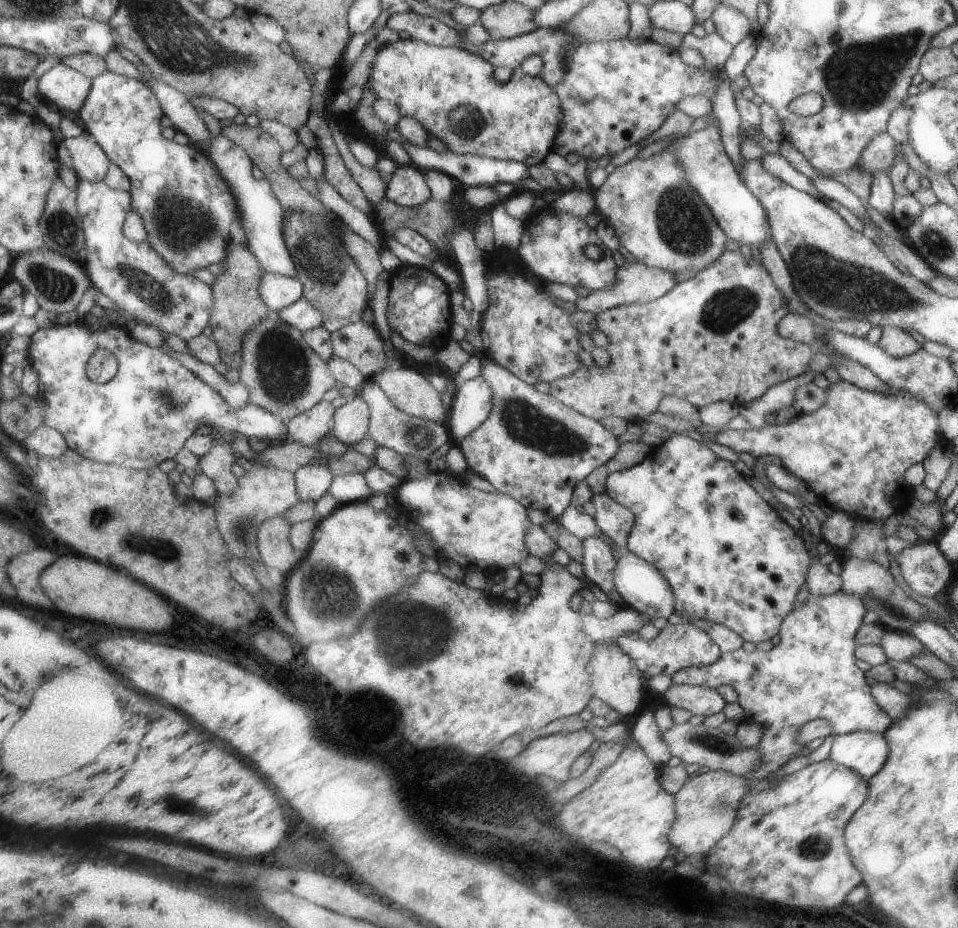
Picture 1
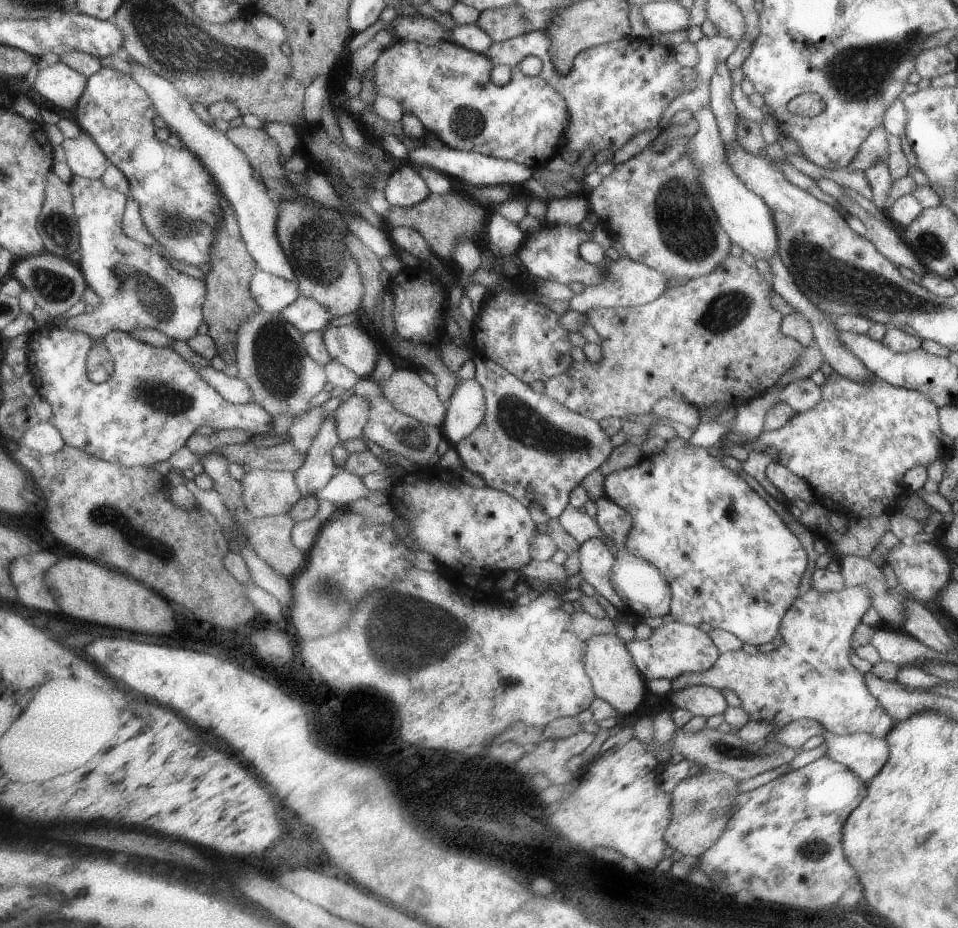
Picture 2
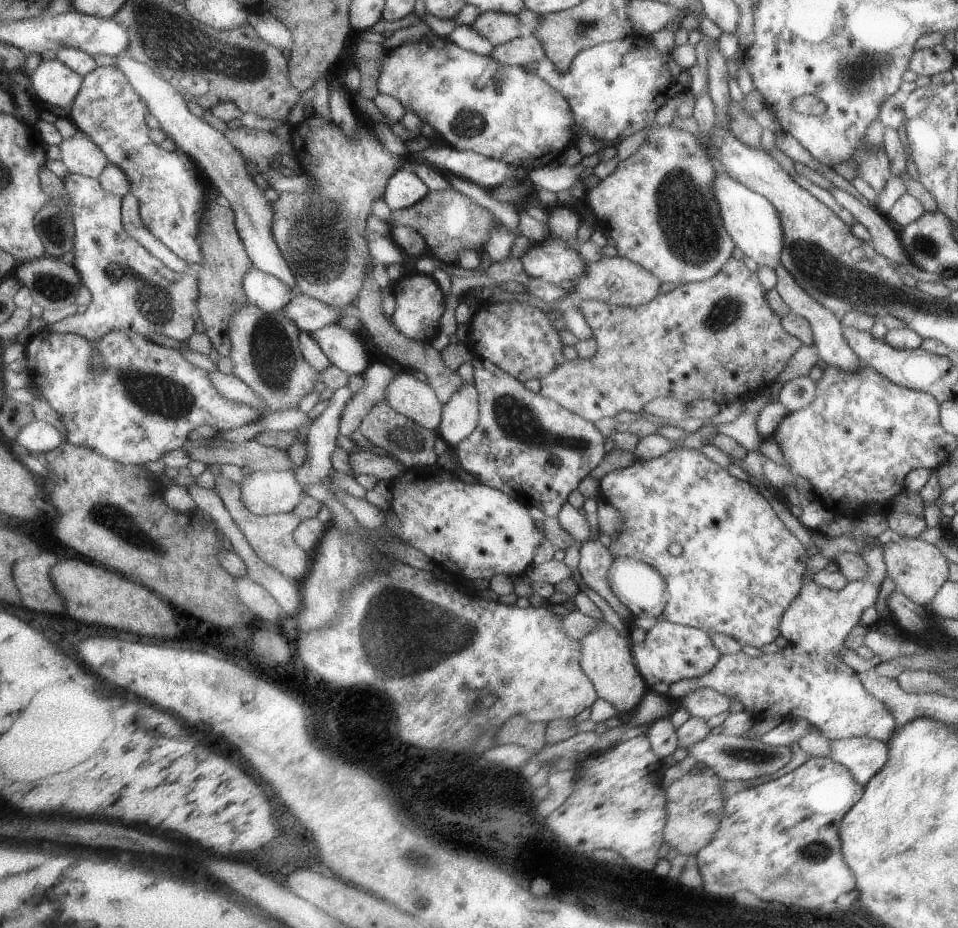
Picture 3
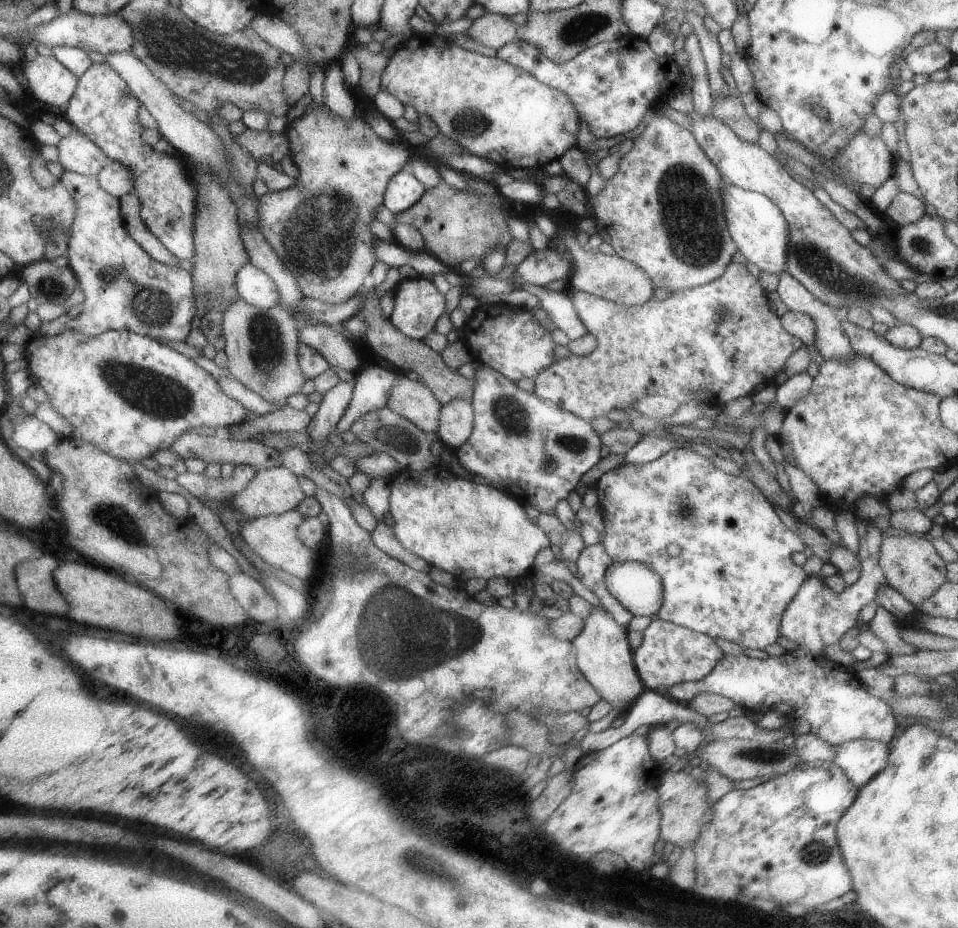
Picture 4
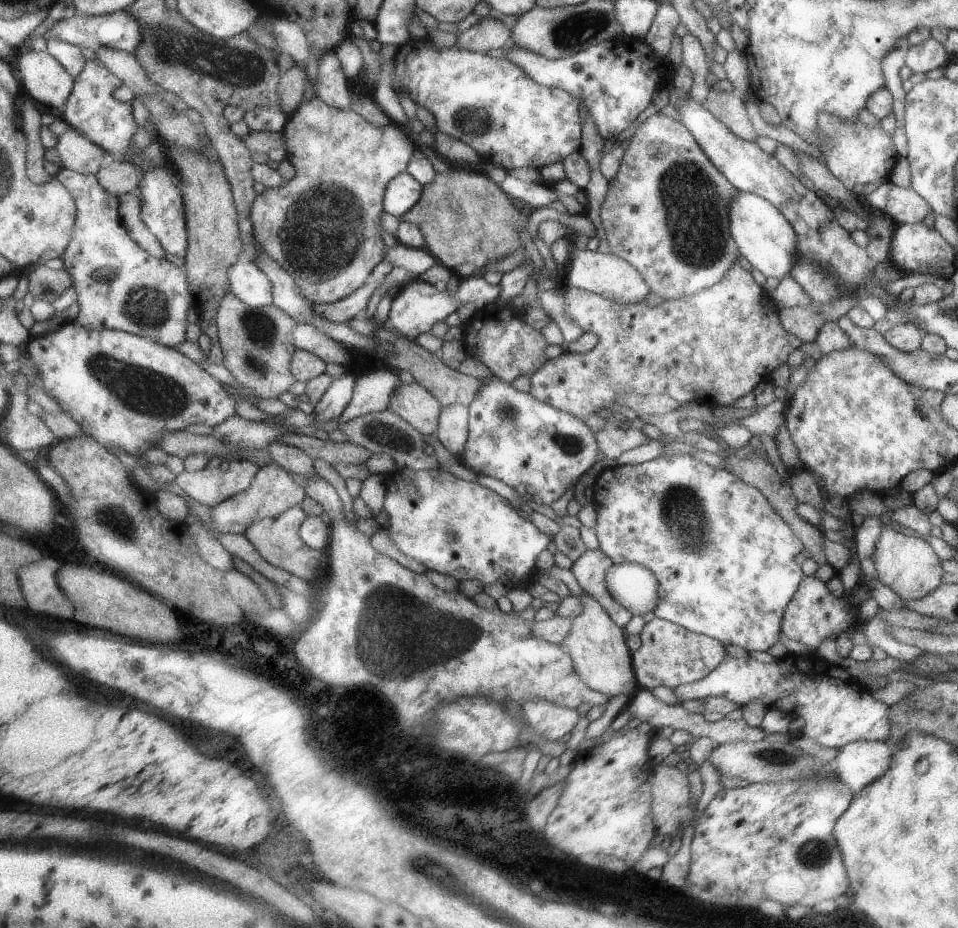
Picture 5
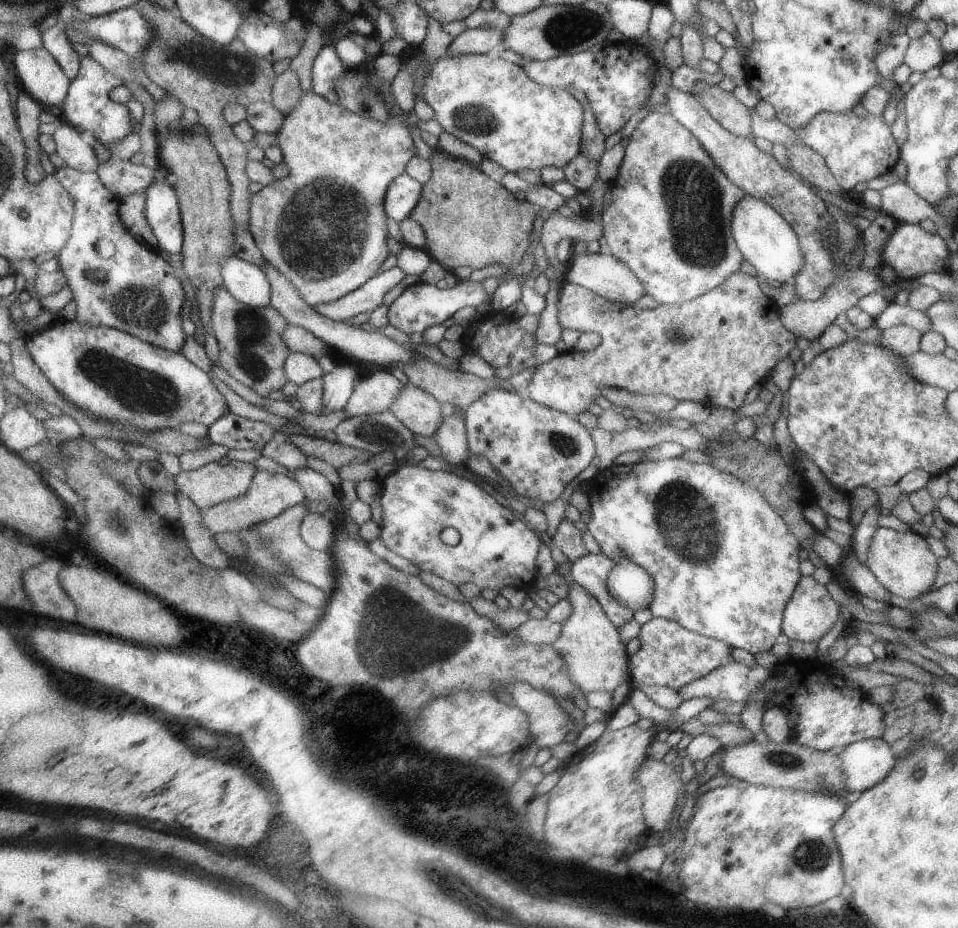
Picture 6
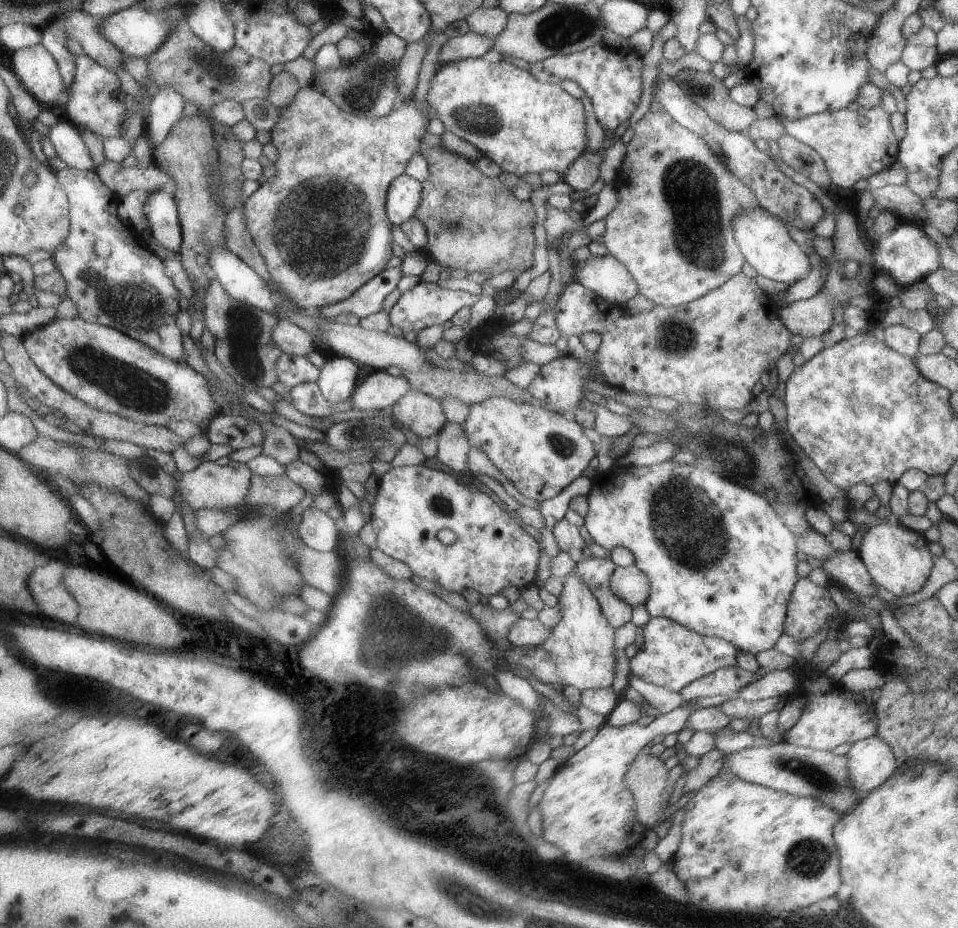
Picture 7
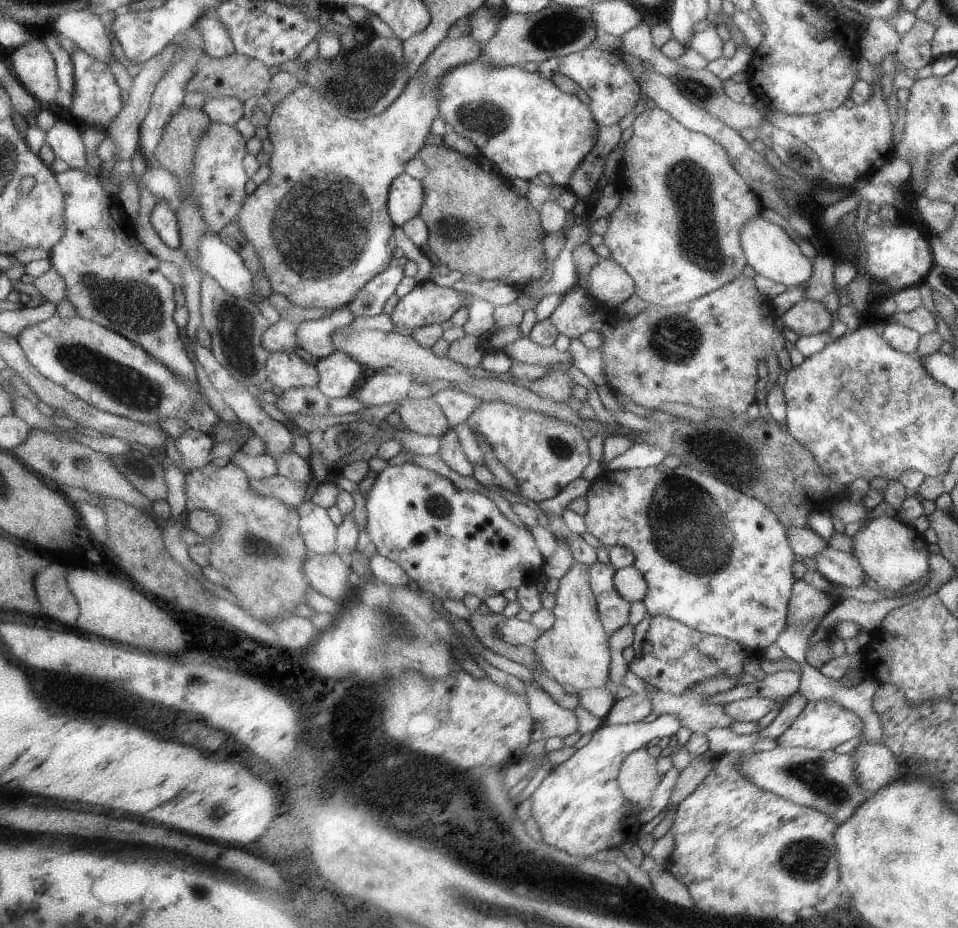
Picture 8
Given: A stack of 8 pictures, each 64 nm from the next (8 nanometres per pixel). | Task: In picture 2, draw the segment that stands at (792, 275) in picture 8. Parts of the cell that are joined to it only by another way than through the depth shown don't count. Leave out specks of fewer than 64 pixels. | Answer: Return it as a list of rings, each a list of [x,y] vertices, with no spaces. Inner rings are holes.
[[[710,105],[701,108],[693,117],[698,120],[699,129],[689,138],[689,157],[693,166],[698,169],[697,182],[702,192],[710,201],[720,226],[732,242],[742,247],[742,250],[747,250],[755,259],[768,260],[779,250],[777,230],[770,207],[738,178],[729,165],[727,150]]]

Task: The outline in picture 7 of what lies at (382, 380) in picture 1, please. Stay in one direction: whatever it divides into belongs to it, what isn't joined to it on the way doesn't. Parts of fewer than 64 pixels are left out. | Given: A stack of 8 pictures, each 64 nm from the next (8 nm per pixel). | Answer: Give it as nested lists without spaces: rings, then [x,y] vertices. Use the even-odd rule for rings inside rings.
[[[410,391],[392,408],[395,418],[420,438],[437,437],[449,423],[442,399],[431,394]]]

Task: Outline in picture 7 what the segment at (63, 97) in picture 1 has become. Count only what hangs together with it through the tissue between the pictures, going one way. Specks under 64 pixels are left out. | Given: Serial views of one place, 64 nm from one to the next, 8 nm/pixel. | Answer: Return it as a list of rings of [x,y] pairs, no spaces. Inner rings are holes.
[[[44,44],[15,52],[14,68],[26,88],[44,104],[58,105],[60,96],[70,89],[58,59]]]

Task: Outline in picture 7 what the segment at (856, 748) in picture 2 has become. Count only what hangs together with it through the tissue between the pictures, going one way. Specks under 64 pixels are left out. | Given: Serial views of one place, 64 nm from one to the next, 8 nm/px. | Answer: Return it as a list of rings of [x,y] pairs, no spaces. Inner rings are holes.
[[[877,734],[852,744],[847,758],[852,788],[862,796],[878,788],[897,769],[897,758],[887,742]]]

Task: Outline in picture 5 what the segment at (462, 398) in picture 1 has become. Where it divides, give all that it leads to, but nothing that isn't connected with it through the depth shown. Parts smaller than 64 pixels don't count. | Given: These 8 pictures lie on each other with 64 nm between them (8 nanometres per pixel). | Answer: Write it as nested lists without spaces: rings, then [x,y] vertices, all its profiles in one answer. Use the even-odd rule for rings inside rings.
[[[464,404],[446,407],[441,418],[440,430],[436,436],[447,450],[458,460],[462,460],[470,439],[471,409]]]

